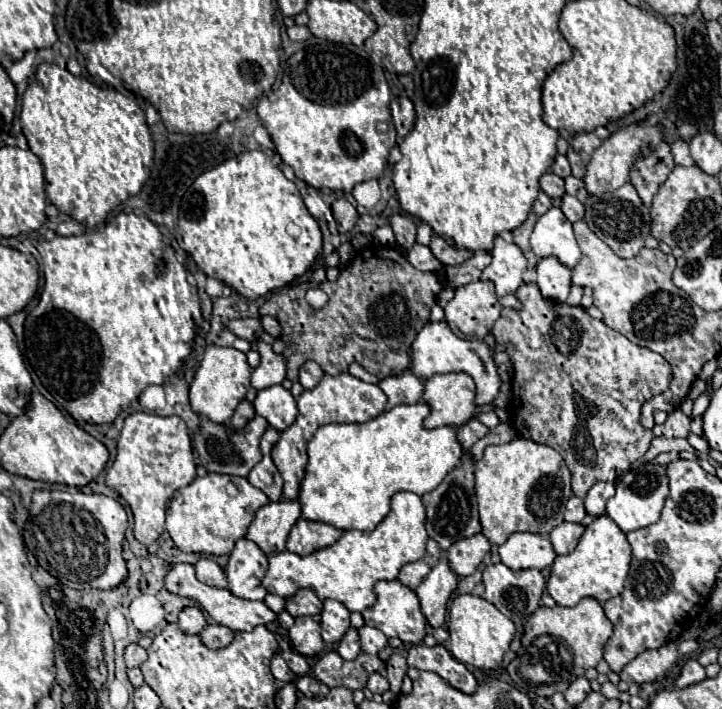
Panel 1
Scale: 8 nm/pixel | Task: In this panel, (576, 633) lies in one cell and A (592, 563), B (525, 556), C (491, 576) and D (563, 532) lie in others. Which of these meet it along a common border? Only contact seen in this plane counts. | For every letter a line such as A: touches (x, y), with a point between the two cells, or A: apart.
A: touches (580, 600)
B: apart
C: touches (530, 616)
D: apart

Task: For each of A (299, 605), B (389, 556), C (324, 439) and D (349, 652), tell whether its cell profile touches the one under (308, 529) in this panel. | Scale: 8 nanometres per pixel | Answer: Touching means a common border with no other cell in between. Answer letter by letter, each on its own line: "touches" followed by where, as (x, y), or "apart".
A: apart
B: touches (316, 550)
C: touches (321, 521)
D: apart

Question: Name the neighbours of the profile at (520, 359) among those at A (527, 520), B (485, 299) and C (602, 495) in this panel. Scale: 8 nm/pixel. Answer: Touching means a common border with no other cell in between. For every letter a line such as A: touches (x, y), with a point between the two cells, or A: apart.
A: touches (558, 453)
B: touches (497, 319)
C: touches (596, 483)

